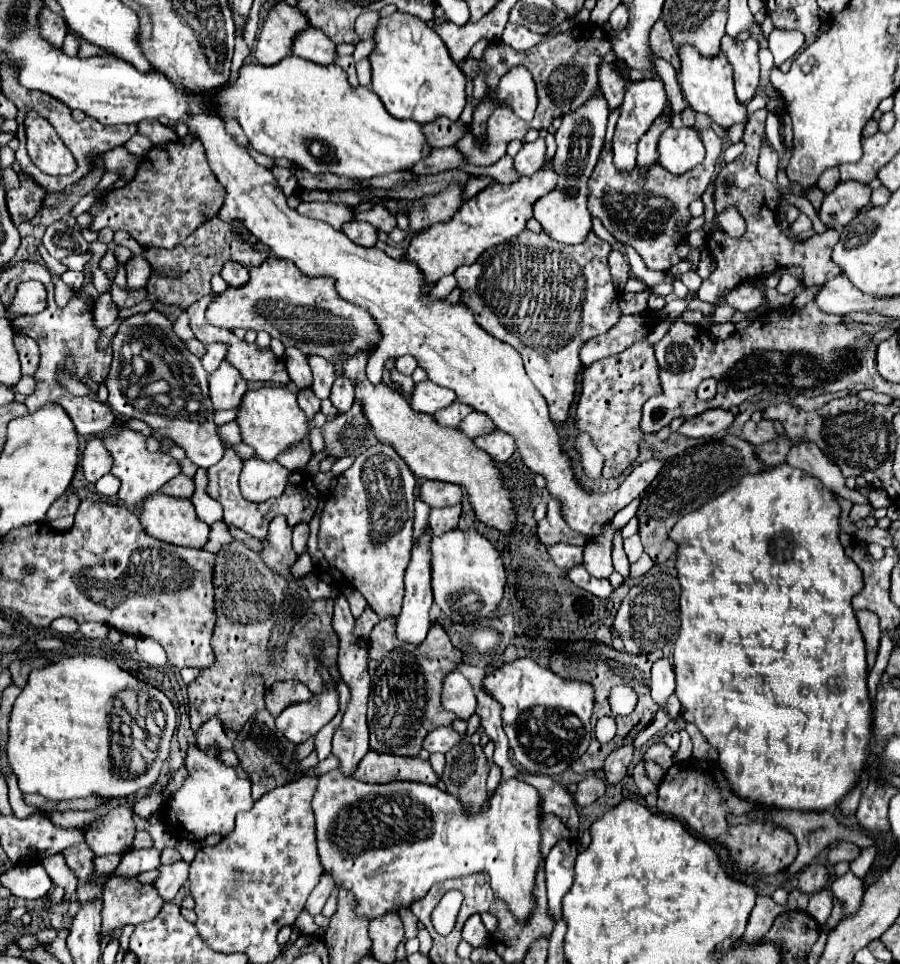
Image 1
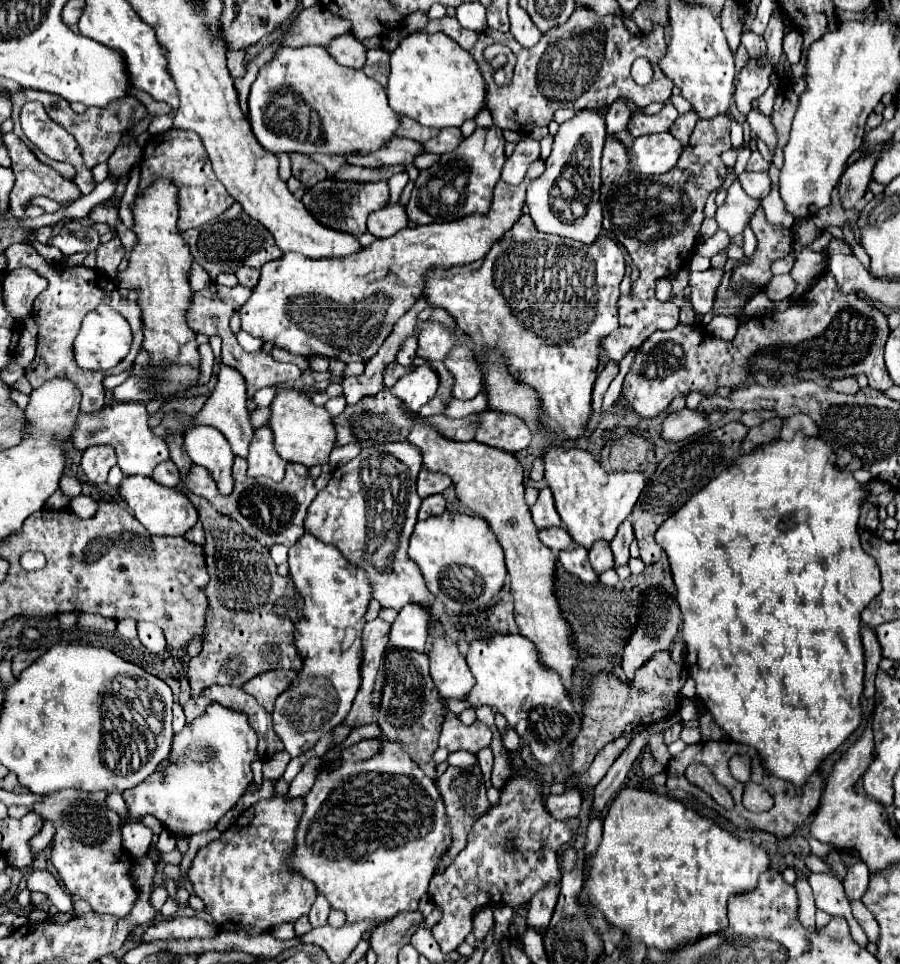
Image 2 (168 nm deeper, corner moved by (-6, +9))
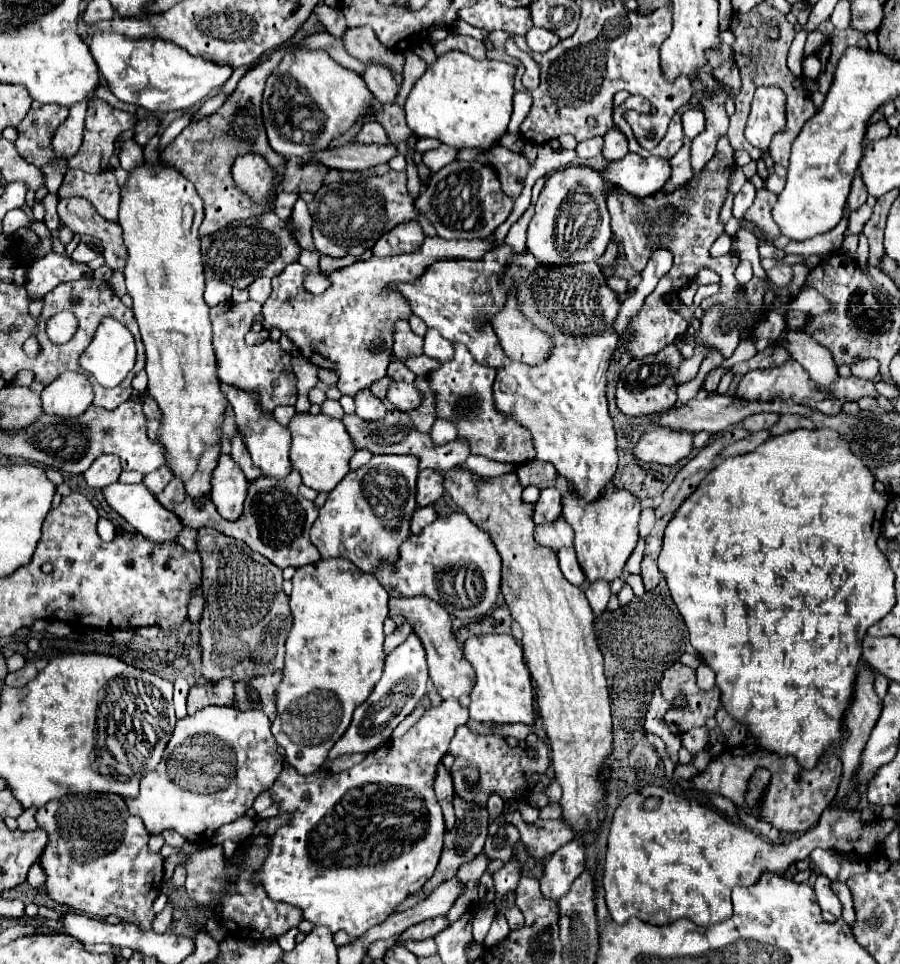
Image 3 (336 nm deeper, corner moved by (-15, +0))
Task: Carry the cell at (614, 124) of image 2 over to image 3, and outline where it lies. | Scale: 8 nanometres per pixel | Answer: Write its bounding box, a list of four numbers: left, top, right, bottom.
[602,127,628,161]

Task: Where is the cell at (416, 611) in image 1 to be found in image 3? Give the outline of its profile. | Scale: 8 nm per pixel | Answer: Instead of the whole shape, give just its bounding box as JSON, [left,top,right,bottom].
[324,633,428,769]

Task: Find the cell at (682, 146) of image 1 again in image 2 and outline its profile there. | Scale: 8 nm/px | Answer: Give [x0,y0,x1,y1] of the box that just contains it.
[629,132,681,176]

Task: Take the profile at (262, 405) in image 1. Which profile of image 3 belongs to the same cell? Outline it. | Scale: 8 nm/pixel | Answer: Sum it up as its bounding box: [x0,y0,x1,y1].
[288,413,354,491]

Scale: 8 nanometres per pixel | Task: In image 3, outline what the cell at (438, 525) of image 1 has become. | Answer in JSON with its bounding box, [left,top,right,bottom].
[412,505,438,535]

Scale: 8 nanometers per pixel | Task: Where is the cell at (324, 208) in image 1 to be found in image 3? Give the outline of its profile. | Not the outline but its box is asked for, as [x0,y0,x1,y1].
[308,171,416,257]

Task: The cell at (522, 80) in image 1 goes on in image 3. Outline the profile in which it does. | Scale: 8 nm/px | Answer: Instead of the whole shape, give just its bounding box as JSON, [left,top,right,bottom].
[416,161,514,239]

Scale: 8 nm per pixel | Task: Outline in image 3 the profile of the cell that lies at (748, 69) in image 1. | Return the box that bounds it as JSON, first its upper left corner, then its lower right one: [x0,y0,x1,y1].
[746,89,786,151]

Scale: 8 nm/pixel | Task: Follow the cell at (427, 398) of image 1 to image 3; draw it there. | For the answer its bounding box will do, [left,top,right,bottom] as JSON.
[388,381,422,411]

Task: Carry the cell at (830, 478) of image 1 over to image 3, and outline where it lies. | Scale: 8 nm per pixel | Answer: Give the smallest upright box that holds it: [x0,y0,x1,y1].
[770,415,814,435]

